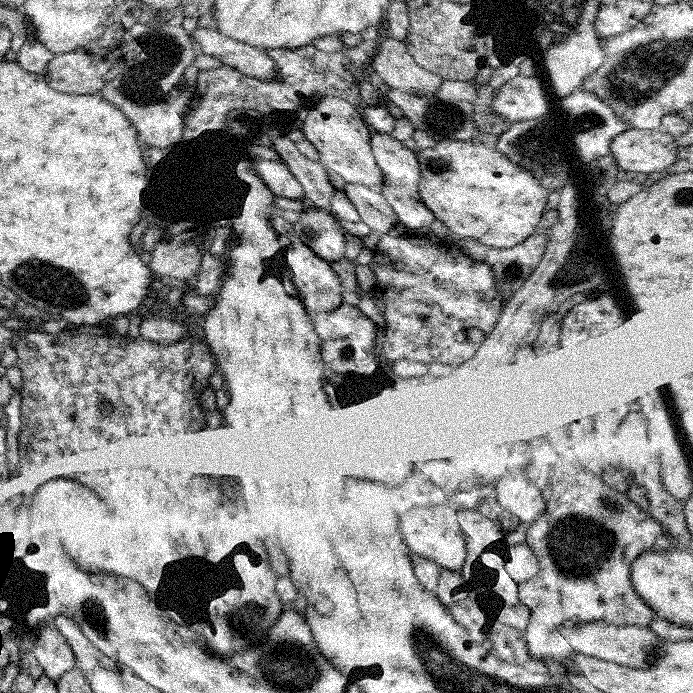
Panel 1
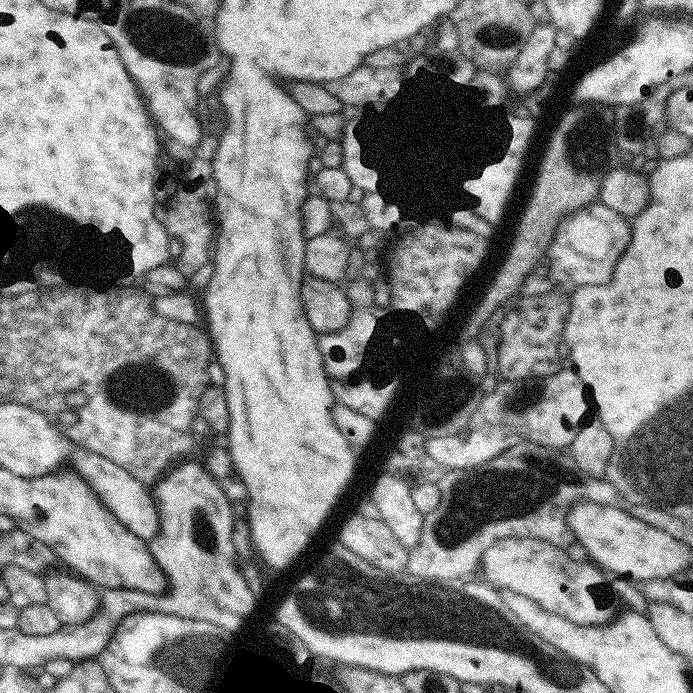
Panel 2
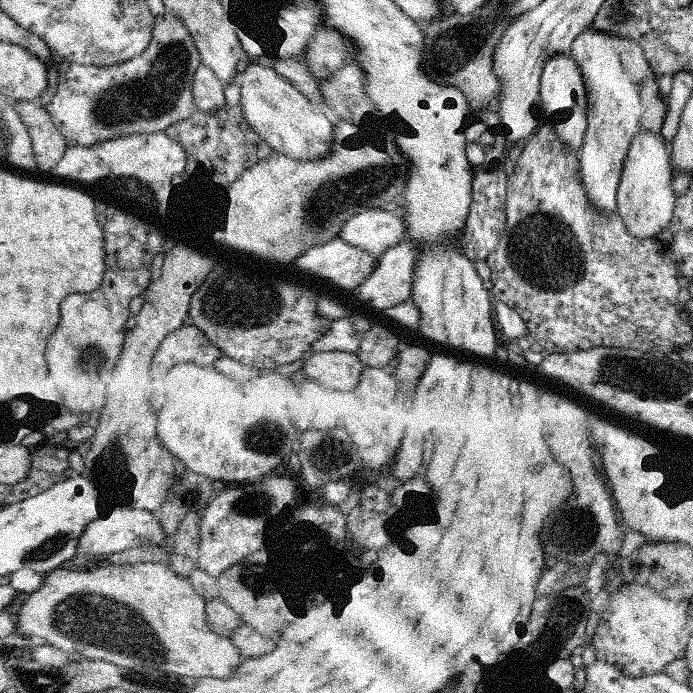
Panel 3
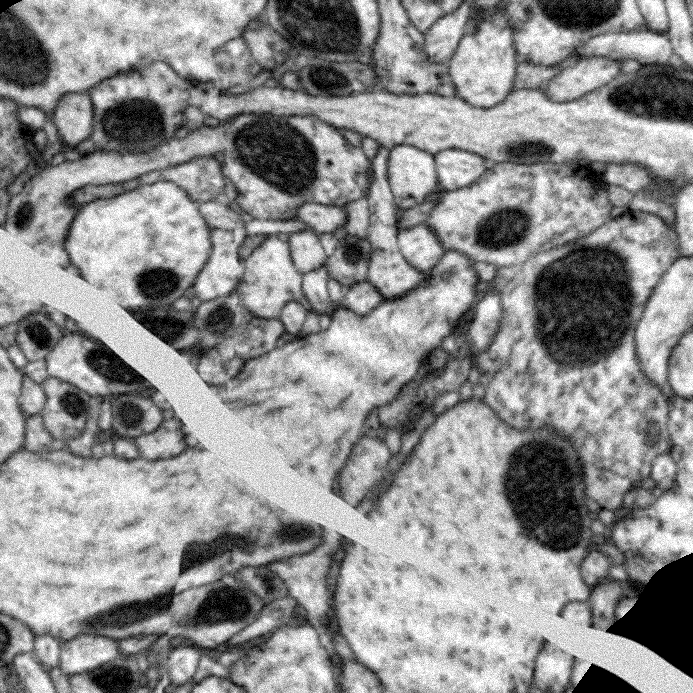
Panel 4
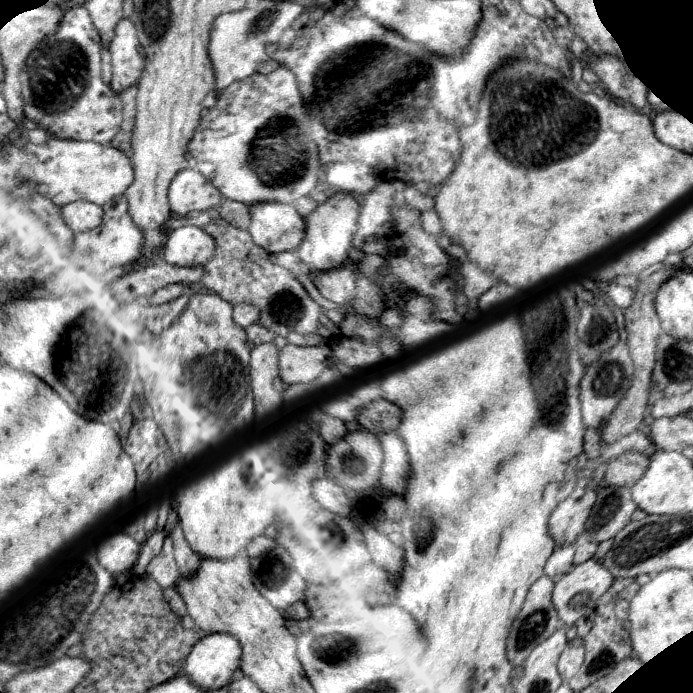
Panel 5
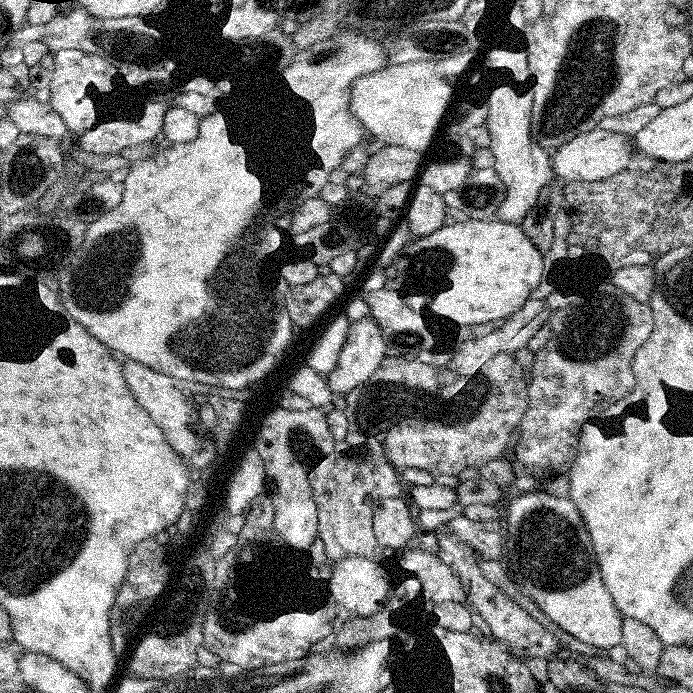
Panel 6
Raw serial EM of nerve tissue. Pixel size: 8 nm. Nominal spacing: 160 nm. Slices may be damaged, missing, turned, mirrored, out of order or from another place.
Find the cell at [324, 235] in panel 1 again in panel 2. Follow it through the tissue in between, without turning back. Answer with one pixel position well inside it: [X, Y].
[327, 255]

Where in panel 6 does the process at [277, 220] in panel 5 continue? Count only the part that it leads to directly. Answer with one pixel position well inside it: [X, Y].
[295, 519]

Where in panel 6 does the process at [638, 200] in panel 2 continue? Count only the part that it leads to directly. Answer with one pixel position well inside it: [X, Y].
[637, 282]

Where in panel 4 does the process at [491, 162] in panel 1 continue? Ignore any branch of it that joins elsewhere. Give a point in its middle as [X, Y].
[139, 242]

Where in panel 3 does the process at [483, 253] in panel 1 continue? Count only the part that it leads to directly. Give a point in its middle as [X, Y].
[186, 343]

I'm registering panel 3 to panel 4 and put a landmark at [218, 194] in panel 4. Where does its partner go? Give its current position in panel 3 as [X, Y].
[190, 345]

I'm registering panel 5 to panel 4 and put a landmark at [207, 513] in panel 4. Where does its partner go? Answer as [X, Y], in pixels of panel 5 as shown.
[529, 406]

